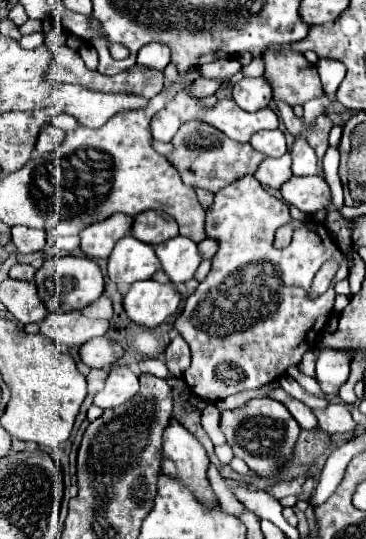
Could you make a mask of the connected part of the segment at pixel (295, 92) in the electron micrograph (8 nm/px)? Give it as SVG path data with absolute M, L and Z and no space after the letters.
M267 51L267 53L263 53L263 59L265 59L265 77L271 83L275 97L281 97L291 107L305 105L311 99L323 97L325 91L321 87L317 69L301 53L293 53L293 51Z

